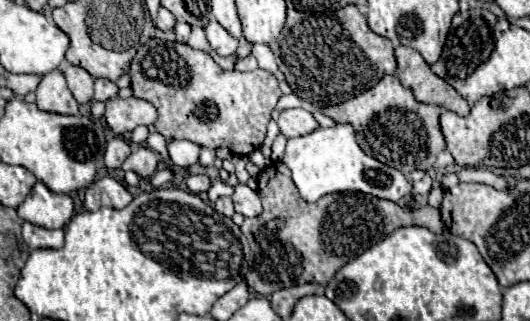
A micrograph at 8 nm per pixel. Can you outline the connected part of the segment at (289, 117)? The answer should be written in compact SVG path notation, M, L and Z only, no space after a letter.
M292 108L292 110L280 112L278 128L286 138L296 138L296 136L304 136L304 134L310 134L312 130L316 130L318 122L314 120L314 116L308 110Z

